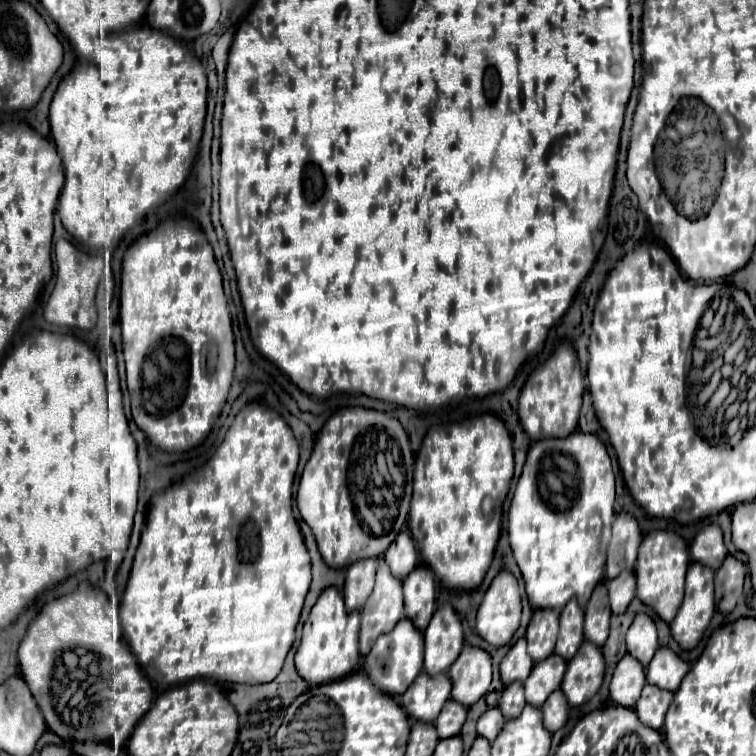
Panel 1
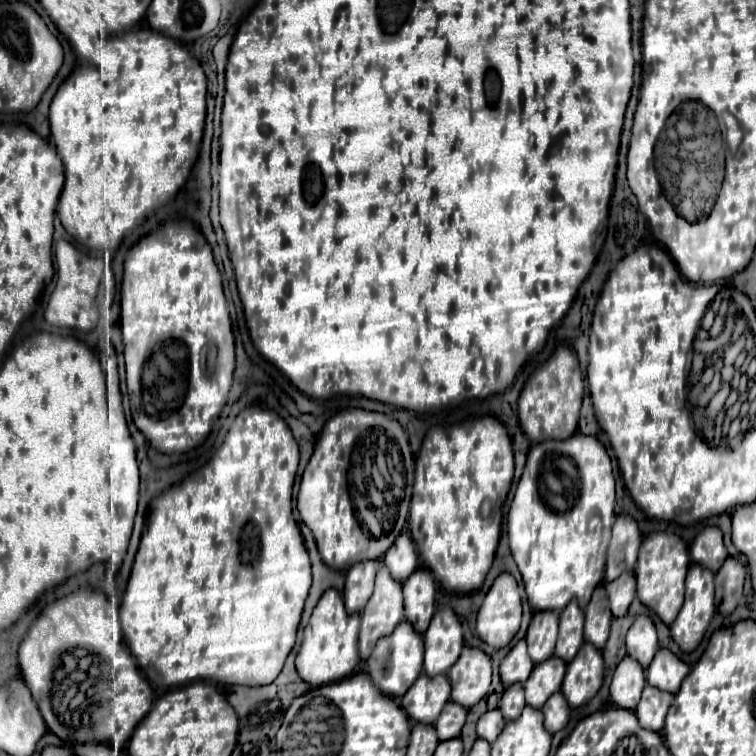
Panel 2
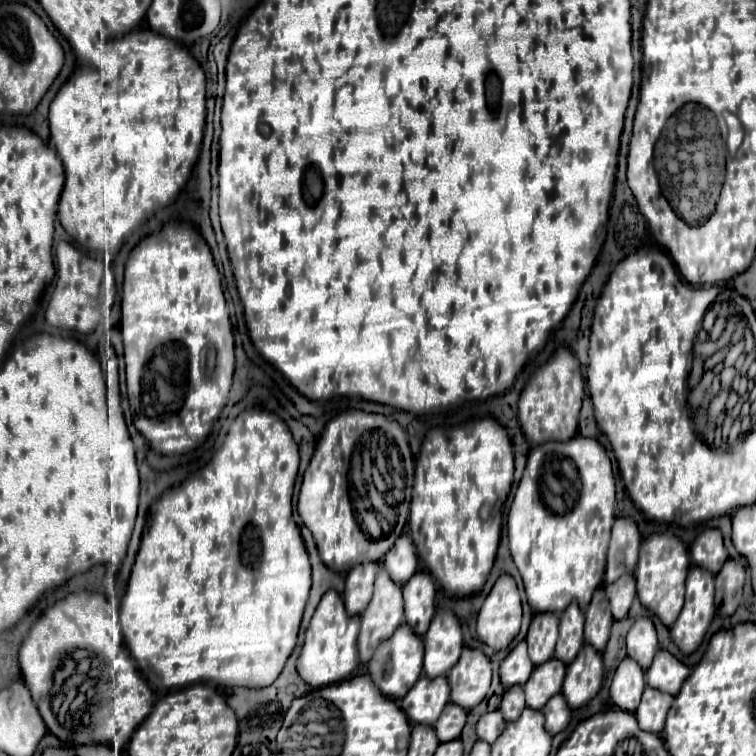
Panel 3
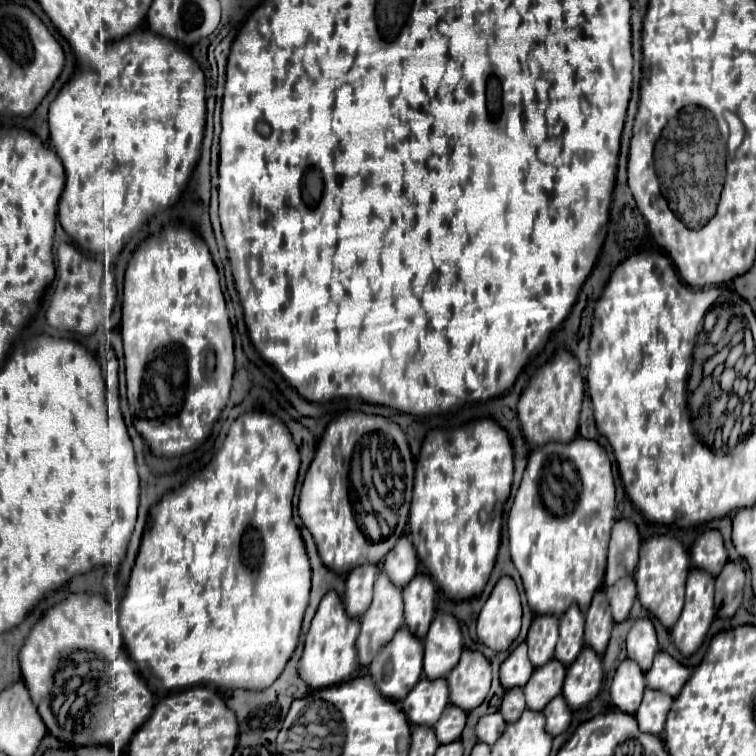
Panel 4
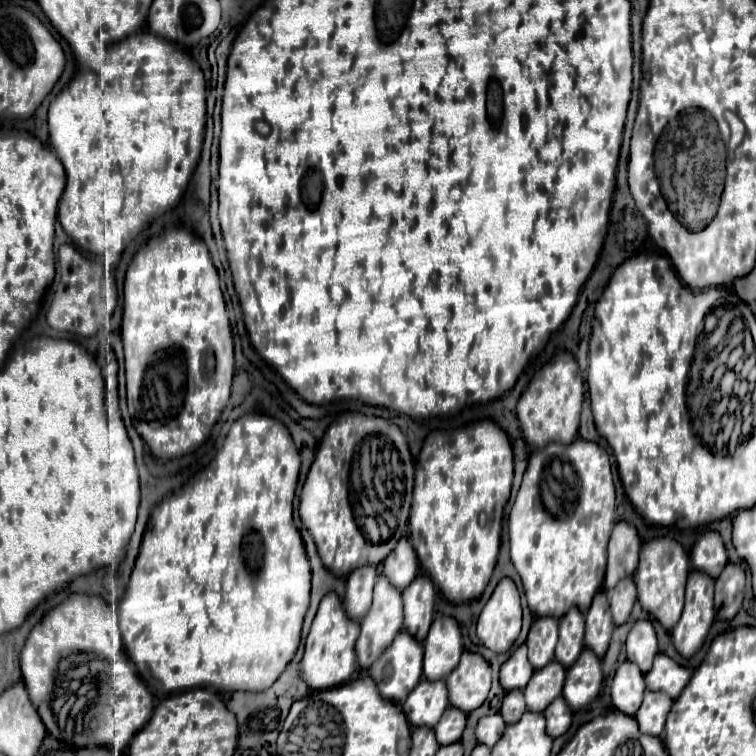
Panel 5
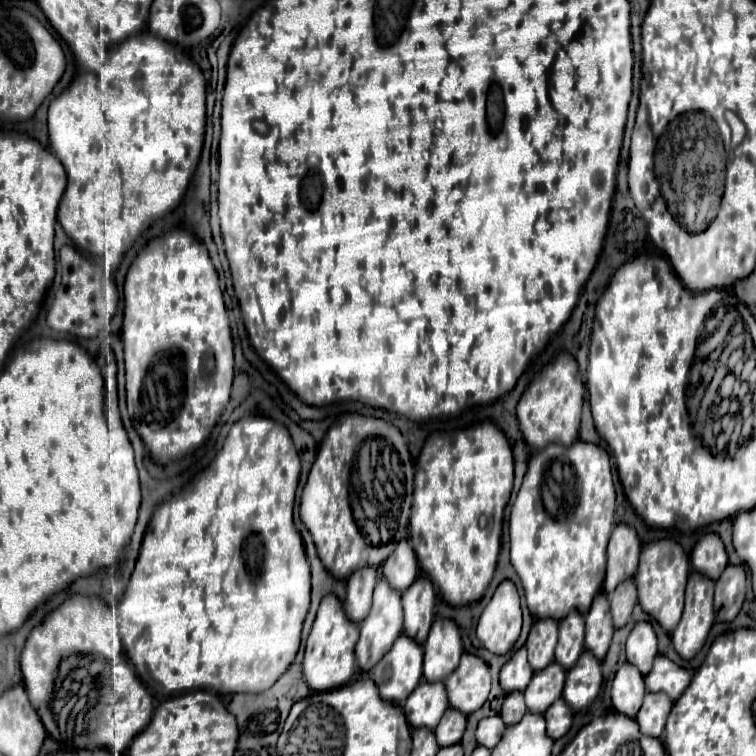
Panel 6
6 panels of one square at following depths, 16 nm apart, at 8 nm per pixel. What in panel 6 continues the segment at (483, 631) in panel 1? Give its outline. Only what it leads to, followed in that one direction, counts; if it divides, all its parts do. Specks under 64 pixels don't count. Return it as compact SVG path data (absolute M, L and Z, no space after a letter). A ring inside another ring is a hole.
M502 580L486 604L476 636L494 654L506 654L518 640L522 628L522 606L512 580Z

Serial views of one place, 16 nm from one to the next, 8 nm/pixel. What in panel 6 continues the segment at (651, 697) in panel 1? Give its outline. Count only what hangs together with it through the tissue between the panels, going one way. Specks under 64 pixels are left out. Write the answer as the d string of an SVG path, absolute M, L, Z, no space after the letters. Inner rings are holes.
M646 692L644 704L642 704L640 712L636 714L640 732L646 736L660 738L670 708L672 708L672 700L668 700L668 696L664 696L664 692L656 692L656 694Z

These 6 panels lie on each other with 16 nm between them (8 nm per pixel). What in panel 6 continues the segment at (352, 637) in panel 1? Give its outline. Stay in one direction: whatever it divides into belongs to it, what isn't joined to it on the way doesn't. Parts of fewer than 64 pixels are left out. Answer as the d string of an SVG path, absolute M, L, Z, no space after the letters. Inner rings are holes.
M328 594L322 598L316 620L312 624L310 636L306 640L304 660L302 660L302 678L312 690L332 690L338 686L344 686L352 680L352 674L356 670L356 640L358 640L360 626L346 618L342 602L336 594Z

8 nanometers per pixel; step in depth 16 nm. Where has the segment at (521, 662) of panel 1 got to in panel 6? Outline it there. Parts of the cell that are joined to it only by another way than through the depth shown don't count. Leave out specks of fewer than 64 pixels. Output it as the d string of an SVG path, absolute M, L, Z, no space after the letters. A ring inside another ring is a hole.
M518 648L512 658L502 666L500 670L500 686L504 692L512 690L524 690L532 678L532 666L526 658L526 648Z

